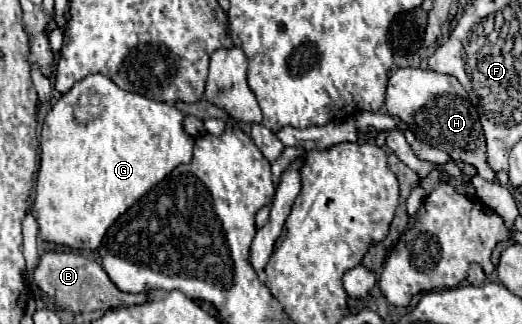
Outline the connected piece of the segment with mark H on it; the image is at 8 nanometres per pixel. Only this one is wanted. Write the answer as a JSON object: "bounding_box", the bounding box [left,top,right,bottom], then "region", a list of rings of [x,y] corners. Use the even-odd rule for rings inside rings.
{"bounding_box":[385,67,495,179],"region":[[[415,67],[397,69],[389,75],[385,105],[389,115],[399,117],[421,141],[445,151],[453,161],[473,165],[481,179],[495,179],[495,171],[487,165],[485,159],[485,135],[479,123],[479,115],[469,101],[467,91],[455,77]]]}

